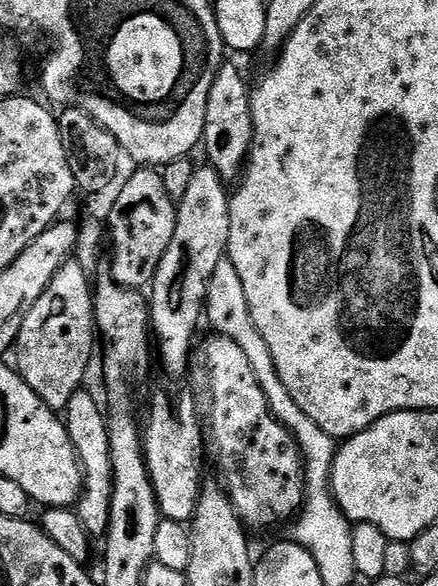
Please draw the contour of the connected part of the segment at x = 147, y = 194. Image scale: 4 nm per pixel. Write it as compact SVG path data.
M144 166L136 172L124 185L119 185L120 193L112 204L112 213L106 216L106 224L110 229L110 250L112 246L112 264L110 271L114 282L118 282L122 288L135 288L144 290L149 287L158 270L158 262L162 262L162 254L166 254L166 246L170 246L170 238L174 238L174 226L176 225L177 201L168 197L168 188L164 180L159 176L159 171Z

